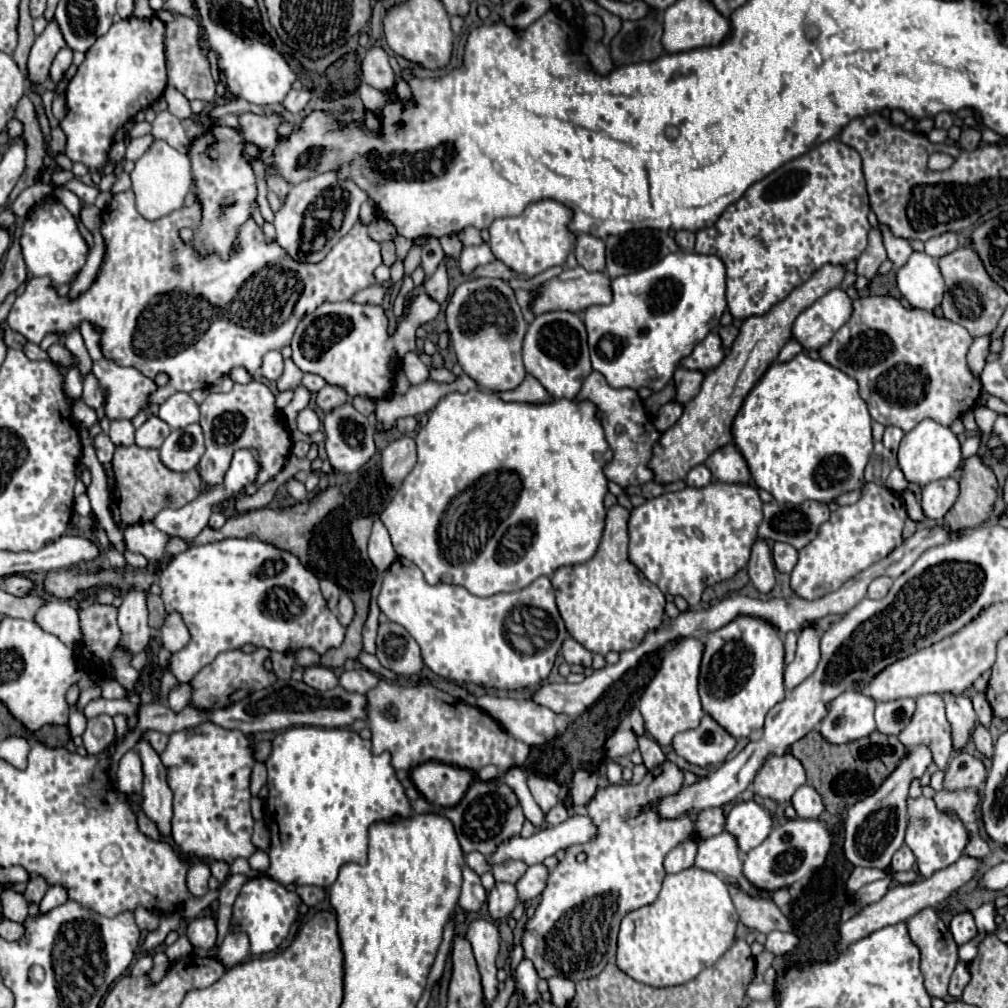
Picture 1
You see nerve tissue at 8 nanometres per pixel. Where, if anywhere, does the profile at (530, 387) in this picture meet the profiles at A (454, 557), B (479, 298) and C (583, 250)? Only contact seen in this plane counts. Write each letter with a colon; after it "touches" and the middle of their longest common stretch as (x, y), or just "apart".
A: touches (523, 402)
B: touches (516, 387)
C: apart

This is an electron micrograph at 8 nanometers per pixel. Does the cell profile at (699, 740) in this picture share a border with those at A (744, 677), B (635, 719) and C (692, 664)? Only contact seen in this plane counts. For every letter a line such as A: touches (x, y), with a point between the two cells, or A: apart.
A: touches (721, 726)
B: apart
C: touches (686, 730)

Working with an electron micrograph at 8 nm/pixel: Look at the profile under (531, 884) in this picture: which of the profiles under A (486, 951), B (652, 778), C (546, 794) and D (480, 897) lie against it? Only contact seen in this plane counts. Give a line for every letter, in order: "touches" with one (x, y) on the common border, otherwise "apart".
A: apart
B: touches (544, 887)
C: apart
D: apart

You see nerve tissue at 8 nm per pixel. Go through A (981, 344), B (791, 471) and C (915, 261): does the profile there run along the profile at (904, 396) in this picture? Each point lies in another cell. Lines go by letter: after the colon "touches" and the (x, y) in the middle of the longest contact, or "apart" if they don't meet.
A: touches (966, 361)
B: touches (854, 380)
C: touches (921, 309)

